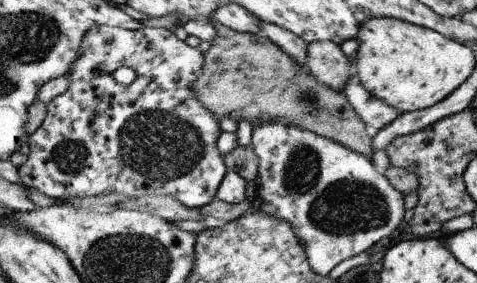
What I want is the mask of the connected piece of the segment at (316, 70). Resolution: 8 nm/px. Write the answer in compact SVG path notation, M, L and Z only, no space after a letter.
M329 41L309 42L304 68L322 84L341 93L349 82L349 66L349 58L339 45Z

